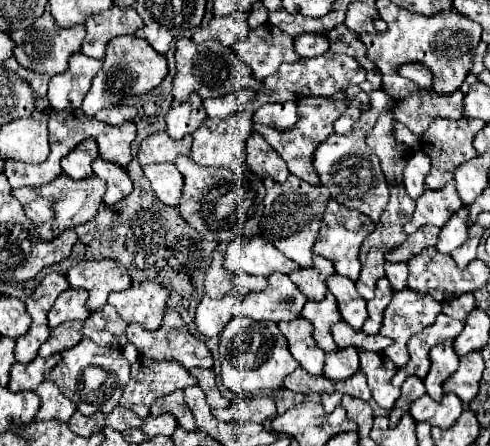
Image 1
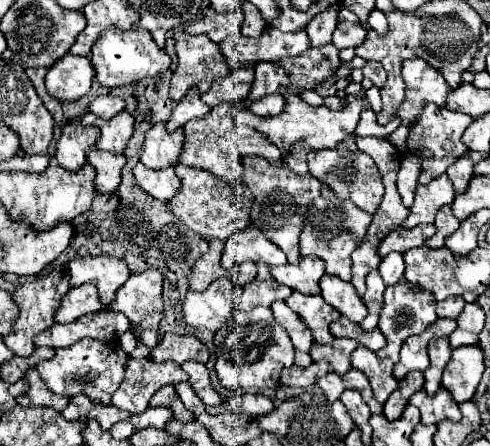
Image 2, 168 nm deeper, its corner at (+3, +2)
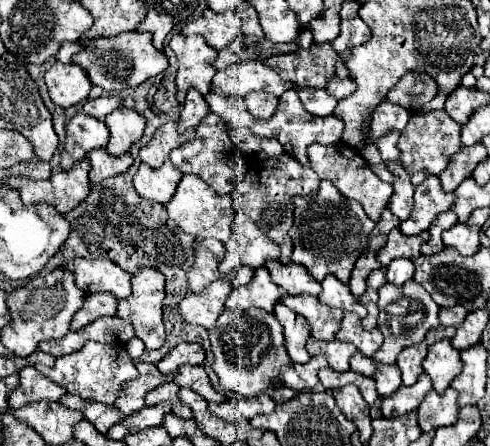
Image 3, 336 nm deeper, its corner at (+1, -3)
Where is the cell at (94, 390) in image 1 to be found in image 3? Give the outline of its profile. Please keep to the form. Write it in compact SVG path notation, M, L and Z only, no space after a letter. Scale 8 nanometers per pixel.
M87 342L81 350L61 356L55 360L55 366L35 366L43 376L51 378L59 386L63 386L69 394L75 394L83 400L99 400L105 404L113 404L119 392L119 386L133 376L137 376L135 362L127 354L123 346L111 346L111 344L99 344L99 342Z

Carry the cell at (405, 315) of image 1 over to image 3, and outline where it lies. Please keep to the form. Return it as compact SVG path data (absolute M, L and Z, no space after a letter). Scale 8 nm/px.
M409 280L403 286L395 286L395 284L383 284L379 288L379 318L377 318L377 328L381 330L381 334L385 336L381 348L373 354L375 362L383 362L383 364L395 364L399 352L407 346L419 344L425 334L439 326L439 306L431 300L431 296L427 296L427 292L423 292L423 288L419 288L419 284L415 284L415 280Z

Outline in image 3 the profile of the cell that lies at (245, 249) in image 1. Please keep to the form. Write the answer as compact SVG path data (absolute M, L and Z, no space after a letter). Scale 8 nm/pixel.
M235 214L233 232L225 248L225 258L219 264L219 270L223 274L233 272L241 264L257 270L267 260L279 260L279 246L267 234L263 234L257 224L245 214Z

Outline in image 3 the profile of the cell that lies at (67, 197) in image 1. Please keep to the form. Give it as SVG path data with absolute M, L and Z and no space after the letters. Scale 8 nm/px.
M83 158L67 172L55 172L47 182L35 182L29 178L9 178L7 184L21 192L23 204L47 202L59 214L67 214L75 204L89 194L89 160Z

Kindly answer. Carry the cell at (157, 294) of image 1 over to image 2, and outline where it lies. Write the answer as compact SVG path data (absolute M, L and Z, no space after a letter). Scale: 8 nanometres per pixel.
M147 269L133 273L129 281L115 293L115 301L109 309L125 313L131 323L143 329L141 341L147 347L155 347L159 341L159 323L163 319L163 275Z

